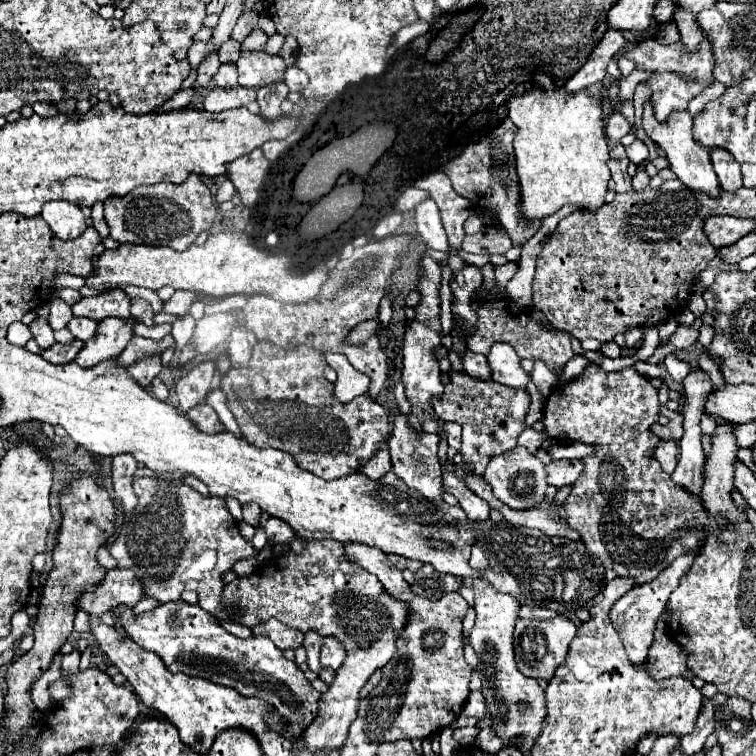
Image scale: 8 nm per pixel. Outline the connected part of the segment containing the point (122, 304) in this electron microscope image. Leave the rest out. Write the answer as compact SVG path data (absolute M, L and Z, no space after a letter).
M117 288L117 290L101 292L91 298L81 298L79 302L75 302L71 306L71 312L73 312L73 316L85 316L85 318L91 318L97 322L107 316L127 320L131 316L129 304L131 304L129 296L121 288Z

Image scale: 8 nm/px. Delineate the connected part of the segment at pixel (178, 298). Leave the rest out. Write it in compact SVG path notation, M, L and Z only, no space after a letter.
M177 290L171 300L163 302L163 312L169 312L169 314L177 314L177 316L183 316L189 312L191 308L191 302L199 298L197 292L187 292L187 290Z

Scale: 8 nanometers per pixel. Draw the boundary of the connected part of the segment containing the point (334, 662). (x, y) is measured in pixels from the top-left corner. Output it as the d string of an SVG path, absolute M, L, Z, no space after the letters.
M325 636L323 638L321 666L329 666L329 668L337 670L337 666L341 666L341 662L345 660L345 656L347 656L347 650L335 636Z

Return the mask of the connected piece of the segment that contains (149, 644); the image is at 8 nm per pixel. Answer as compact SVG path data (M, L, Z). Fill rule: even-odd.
M183 600L167 602L141 614L127 604L115 606L109 612L115 614L115 622L125 628L131 640L145 650L157 652L173 674L183 672L187 676L205 678L233 688L247 698L263 698L273 706L273 710L265 714L265 722L273 732L295 738L317 718L321 694L311 686L297 662L285 658L285 654L269 638L237 638L223 628L219 618L201 610L201 606Z

